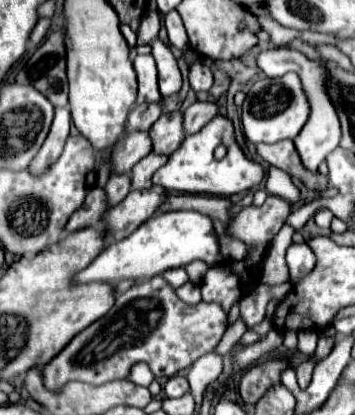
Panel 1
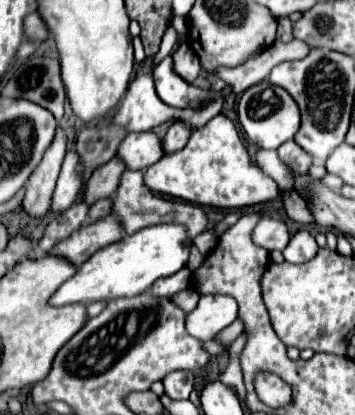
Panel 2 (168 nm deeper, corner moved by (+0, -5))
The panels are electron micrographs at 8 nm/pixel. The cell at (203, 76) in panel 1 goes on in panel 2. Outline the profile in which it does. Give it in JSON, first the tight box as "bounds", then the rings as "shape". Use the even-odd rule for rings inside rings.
{"bounds":[172,42,202,82],"shape":[[[188,42],[178,44],[178,48],[172,52],[172,60],[174,60],[176,74],[180,74],[186,82],[194,82],[194,78],[202,70],[198,56],[194,54],[194,50],[190,48]]]}

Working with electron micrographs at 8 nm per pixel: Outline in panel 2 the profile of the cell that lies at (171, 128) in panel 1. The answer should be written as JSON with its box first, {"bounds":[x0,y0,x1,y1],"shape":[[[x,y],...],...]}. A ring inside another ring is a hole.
{"bounds":[116,132,162,170],"shape":[[[132,132],[118,146],[116,158],[126,164],[126,168],[146,170],[162,158],[162,144],[154,132]]]}

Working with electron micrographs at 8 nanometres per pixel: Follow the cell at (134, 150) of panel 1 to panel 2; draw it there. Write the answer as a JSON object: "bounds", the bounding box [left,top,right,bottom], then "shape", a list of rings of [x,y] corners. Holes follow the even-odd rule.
{"bounds":[82,158,126,204],"shape":[[[112,158],[102,168],[94,170],[86,182],[86,188],[82,192],[82,200],[86,200],[88,204],[94,204],[94,200],[110,198],[116,192],[124,170],[126,170],[126,166],[118,158]]]}

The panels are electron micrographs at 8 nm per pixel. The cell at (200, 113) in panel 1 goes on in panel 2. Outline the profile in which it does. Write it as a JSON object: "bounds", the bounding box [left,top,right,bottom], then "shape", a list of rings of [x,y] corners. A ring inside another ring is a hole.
{"bounds":[162,122,192,154],"shape":[[[176,122],[168,128],[166,136],[162,138],[162,150],[164,154],[172,154],[172,152],[178,152],[182,146],[186,146],[188,138],[192,134],[192,128],[188,128],[184,122]]]}

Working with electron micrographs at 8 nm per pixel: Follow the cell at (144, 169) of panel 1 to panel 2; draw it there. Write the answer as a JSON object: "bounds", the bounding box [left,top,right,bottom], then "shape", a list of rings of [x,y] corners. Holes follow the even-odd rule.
{"bounds":[112,170,208,238],"shape":[[[126,170],[120,178],[120,186],[112,200],[114,200],[112,212],[118,212],[118,216],[122,216],[122,228],[126,228],[126,234],[134,234],[146,226],[168,222],[168,224],[186,224],[186,232],[190,232],[190,238],[194,238],[200,232],[204,232],[206,224],[208,224],[208,218],[200,206],[194,206],[188,202],[172,202],[172,200],[164,200],[160,196],[154,196],[144,184],[142,170]]]}

